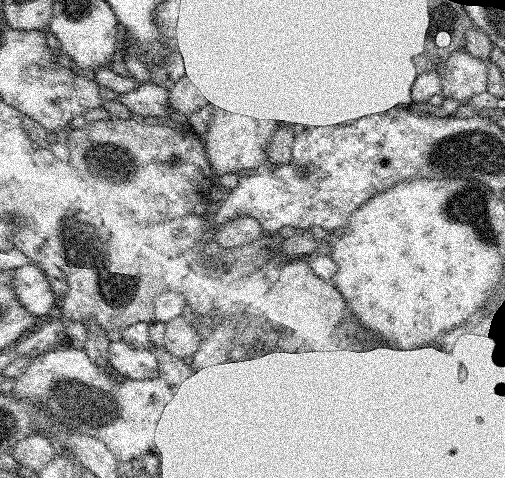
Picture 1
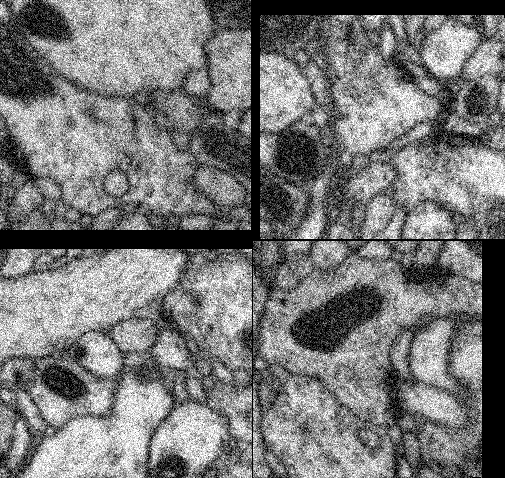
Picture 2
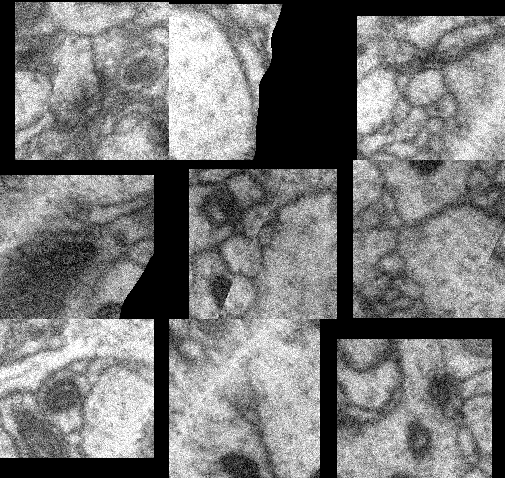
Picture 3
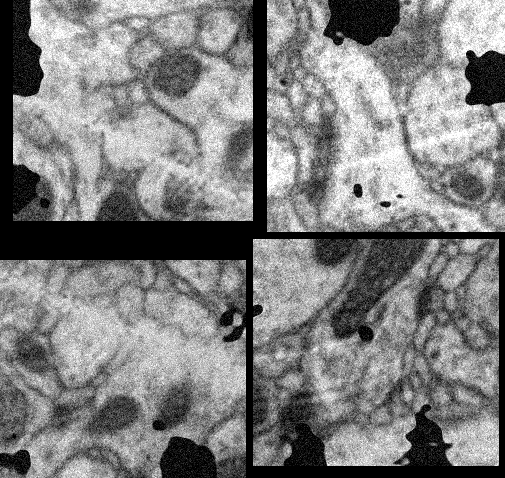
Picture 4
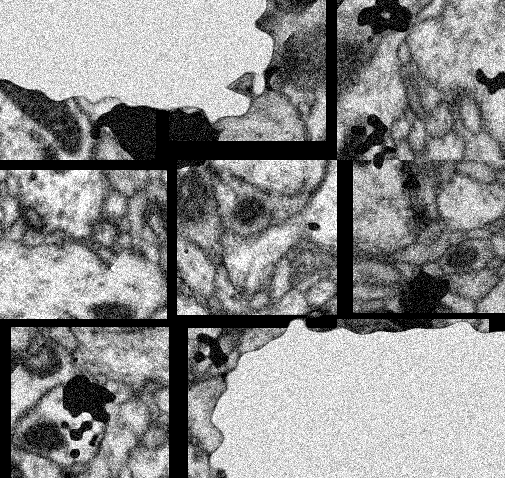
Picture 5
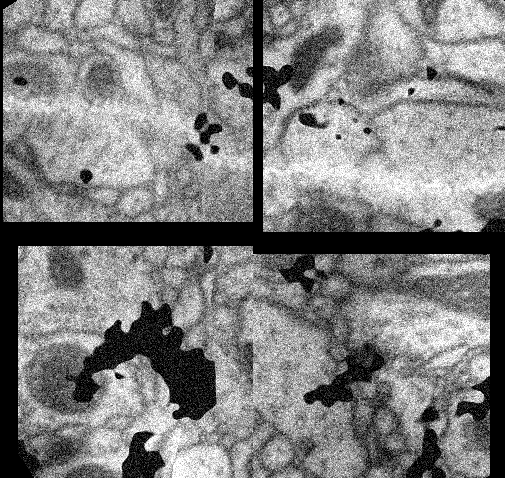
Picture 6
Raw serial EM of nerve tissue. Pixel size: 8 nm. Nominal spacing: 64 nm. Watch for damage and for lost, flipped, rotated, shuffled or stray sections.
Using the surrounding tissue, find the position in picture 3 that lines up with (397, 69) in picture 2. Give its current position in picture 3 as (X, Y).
(166, 142)

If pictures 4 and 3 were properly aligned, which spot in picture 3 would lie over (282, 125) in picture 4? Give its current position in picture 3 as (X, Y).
(393, 130)

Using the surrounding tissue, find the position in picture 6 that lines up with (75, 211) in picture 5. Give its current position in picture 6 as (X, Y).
(350, 317)

